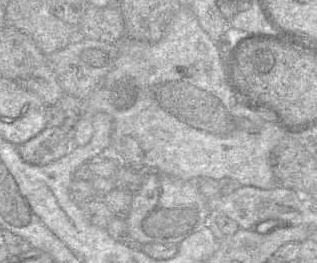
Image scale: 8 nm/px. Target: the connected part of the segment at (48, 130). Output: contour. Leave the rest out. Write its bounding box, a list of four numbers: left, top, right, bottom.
[18,127,75,165]

